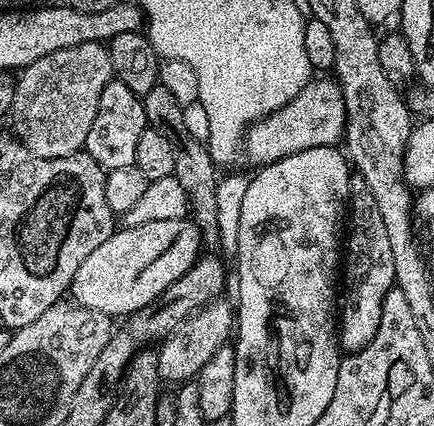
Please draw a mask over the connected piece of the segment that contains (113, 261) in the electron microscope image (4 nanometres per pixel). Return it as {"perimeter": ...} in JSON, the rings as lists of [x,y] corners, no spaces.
{"perimeter":[[[187,217],[146,222],[142,226],[115,229],[110,238],[102,242],[102,245],[98,246],[78,266],[78,271],[74,274],[69,288],[71,299],[84,308],[106,313],[110,318],[117,318],[116,316],[126,318],[140,309],[151,307],[163,297],[164,291],[174,281],[187,275],[201,255],[202,243],[203,236],[200,235],[200,228]]]}

